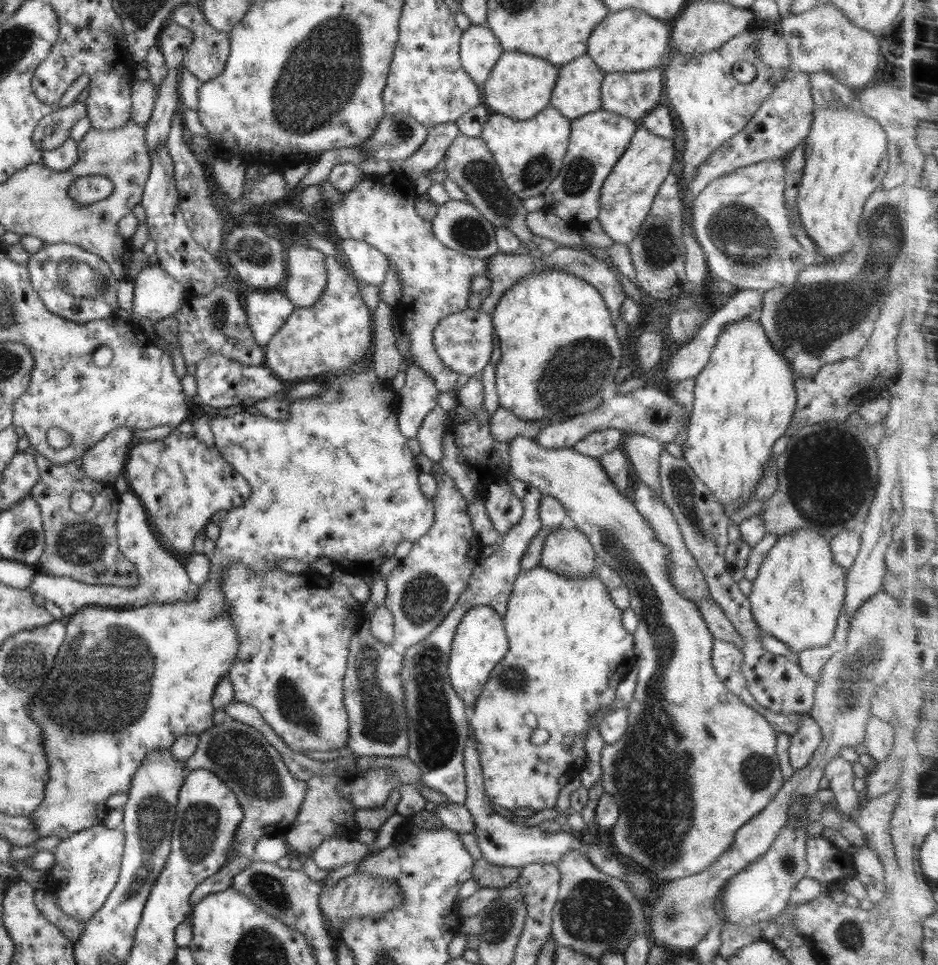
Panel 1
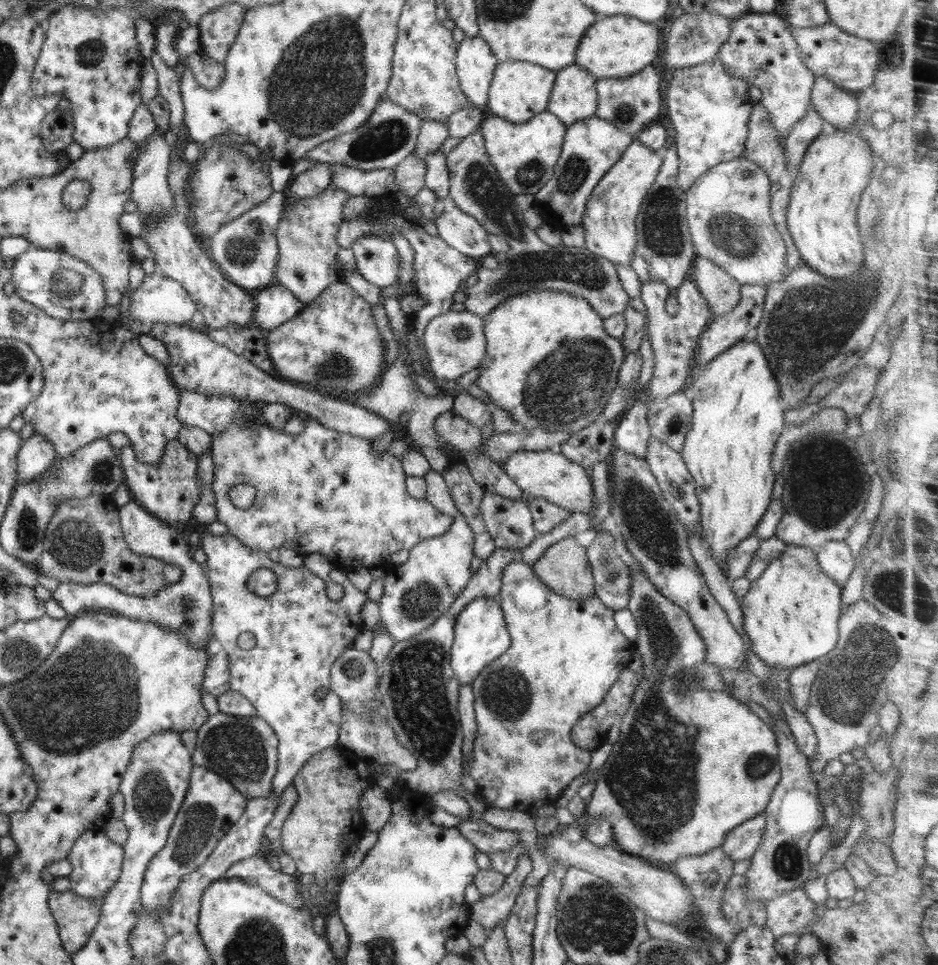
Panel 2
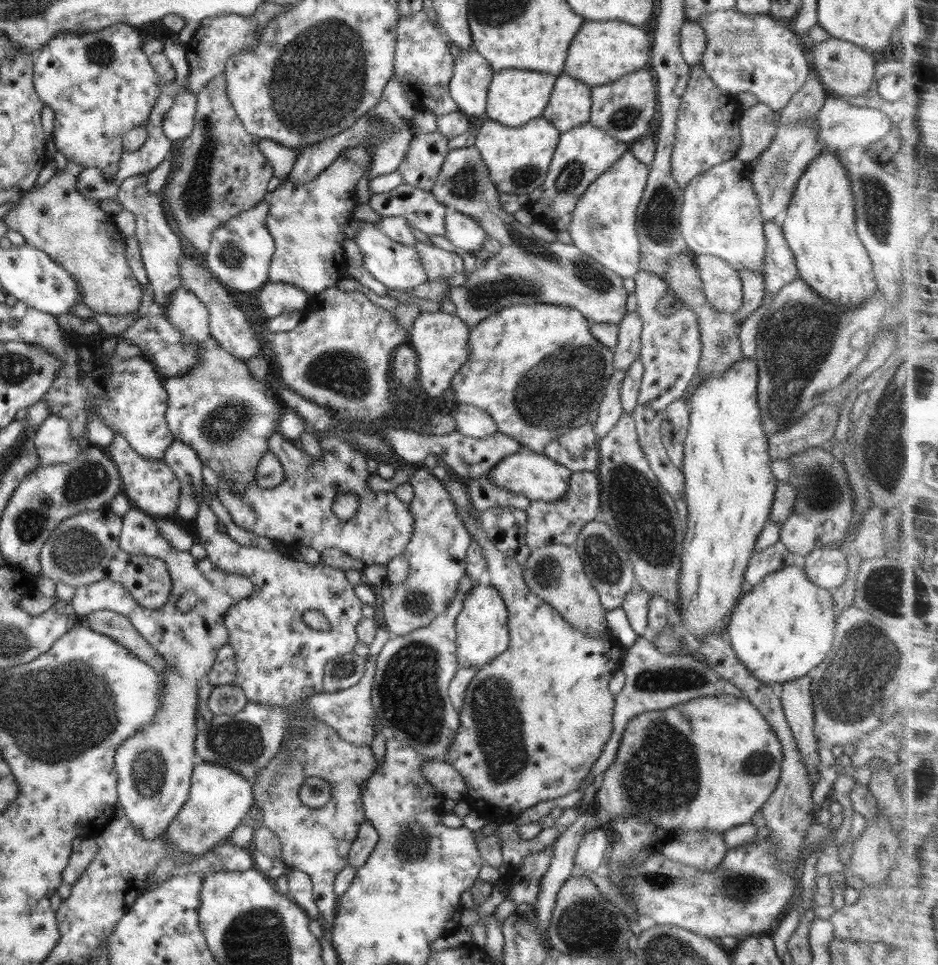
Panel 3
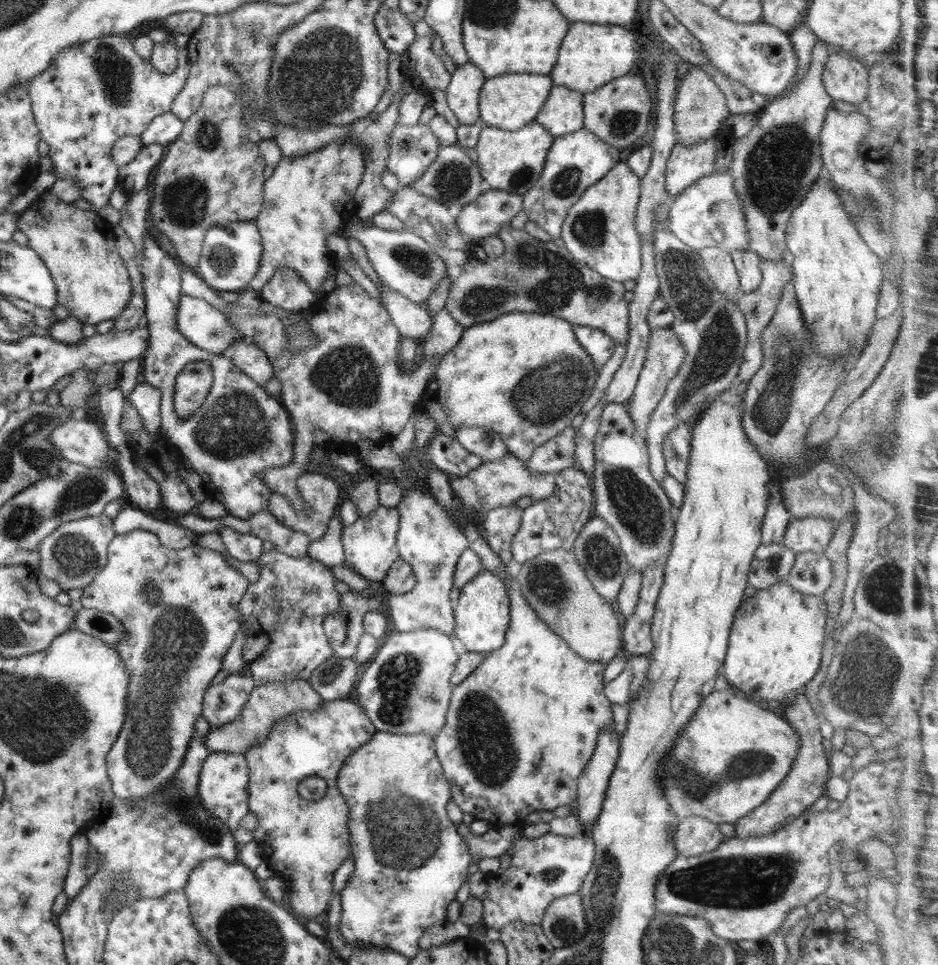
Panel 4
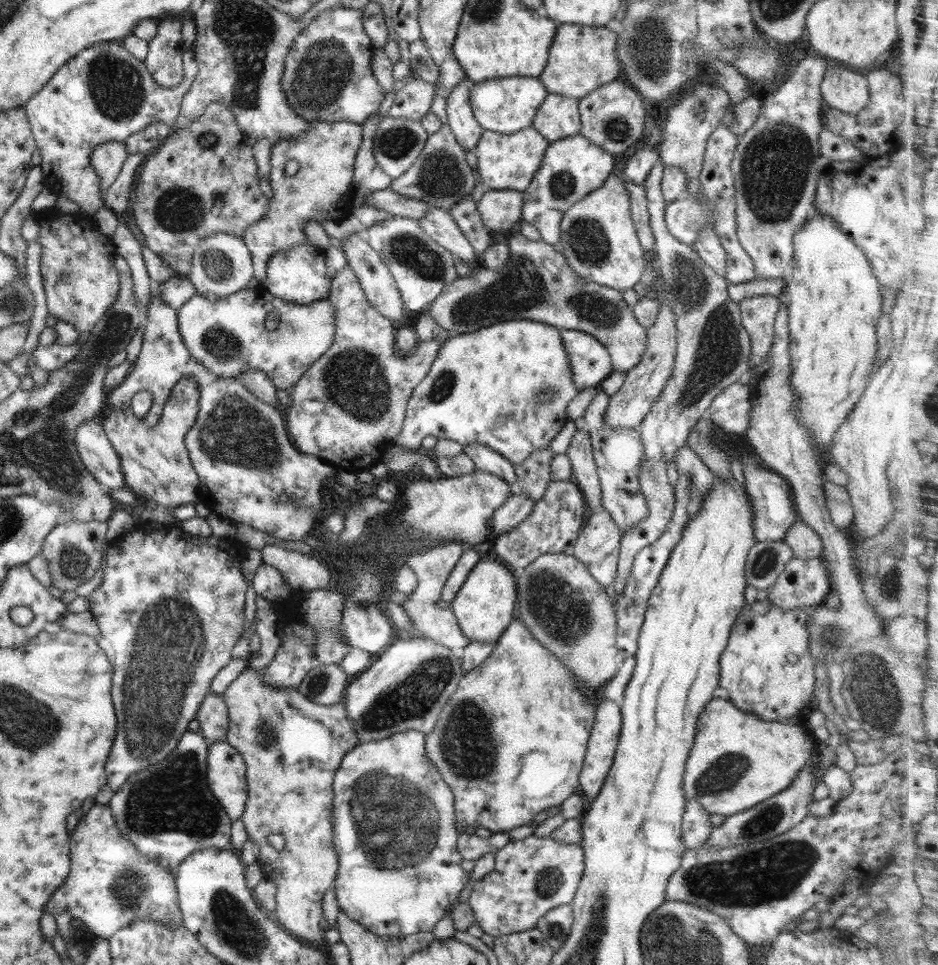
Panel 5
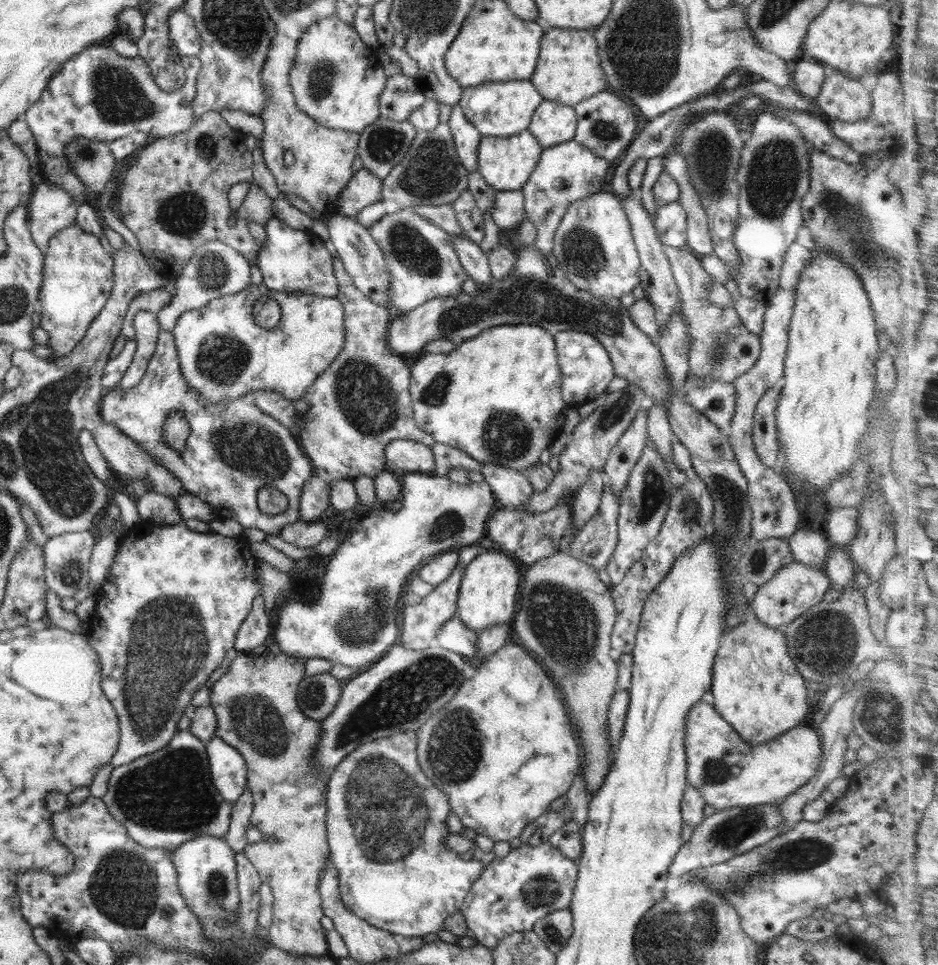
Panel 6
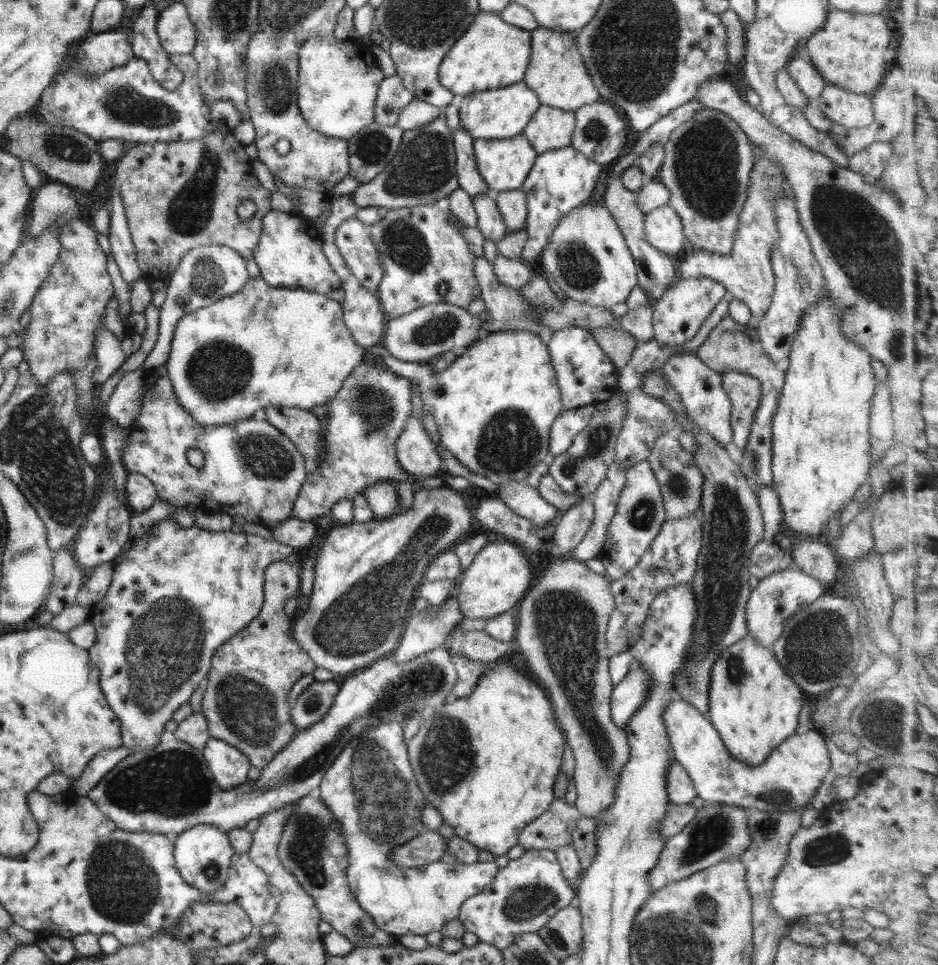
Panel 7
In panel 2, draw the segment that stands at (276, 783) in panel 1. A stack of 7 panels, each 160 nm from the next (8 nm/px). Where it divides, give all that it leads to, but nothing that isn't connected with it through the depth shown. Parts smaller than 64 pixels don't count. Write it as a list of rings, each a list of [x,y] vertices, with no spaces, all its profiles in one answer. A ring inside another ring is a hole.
[[[216,713],[196,731],[198,741],[192,752],[193,765],[202,766],[231,782],[247,801],[270,798],[271,786],[278,772],[277,737],[267,722],[257,714],[241,717]]]

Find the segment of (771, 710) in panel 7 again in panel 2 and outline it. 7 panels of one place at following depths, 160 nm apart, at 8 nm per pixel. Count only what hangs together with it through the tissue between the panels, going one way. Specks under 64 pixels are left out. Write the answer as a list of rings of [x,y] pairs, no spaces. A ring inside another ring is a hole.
[[[793,544],[787,545],[786,550],[778,558],[775,558],[768,566],[766,566],[765,571],[756,578],[756,580],[751,581],[748,592],[743,596],[742,601],[739,602],[744,615],[744,632],[751,642],[748,646],[749,650],[753,650],[753,653],[770,667],[773,665],[773,668],[782,668],[784,670],[787,668],[793,669],[802,664],[820,659],[836,648],[839,639],[838,623],[843,606],[841,601],[842,585],[834,582],[825,572],[823,572],[823,570],[821,570],[815,554],[816,551],[808,548],[807,546],[794,546]]]

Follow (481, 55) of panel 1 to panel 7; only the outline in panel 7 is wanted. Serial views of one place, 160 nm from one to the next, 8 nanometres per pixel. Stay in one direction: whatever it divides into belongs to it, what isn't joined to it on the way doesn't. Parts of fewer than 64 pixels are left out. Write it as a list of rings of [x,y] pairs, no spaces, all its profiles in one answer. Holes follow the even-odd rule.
[[[464,128],[453,131],[453,145],[457,158],[457,165],[455,166],[457,181],[459,187],[473,198],[489,190],[477,169],[473,149],[474,141],[475,138],[472,138]]]

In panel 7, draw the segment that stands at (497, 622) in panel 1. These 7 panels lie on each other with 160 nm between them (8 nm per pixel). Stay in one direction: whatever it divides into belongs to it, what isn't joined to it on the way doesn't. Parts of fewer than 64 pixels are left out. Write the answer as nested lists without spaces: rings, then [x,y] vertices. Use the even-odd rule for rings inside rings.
[[[508,541],[487,543],[460,576],[456,590],[460,612],[465,617],[484,620],[506,611],[515,612],[529,590],[530,582],[532,574],[526,551]]]

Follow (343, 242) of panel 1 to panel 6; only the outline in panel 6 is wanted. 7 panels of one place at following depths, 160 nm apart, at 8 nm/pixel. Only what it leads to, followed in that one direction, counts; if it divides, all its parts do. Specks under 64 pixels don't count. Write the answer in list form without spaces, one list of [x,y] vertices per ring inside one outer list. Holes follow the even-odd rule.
[[[412,207],[384,215],[369,228],[369,233],[382,250],[390,273],[392,308],[408,313],[434,298],[454,297],[462,292],[467,274],[454,250],[451,234],[415,213]]]

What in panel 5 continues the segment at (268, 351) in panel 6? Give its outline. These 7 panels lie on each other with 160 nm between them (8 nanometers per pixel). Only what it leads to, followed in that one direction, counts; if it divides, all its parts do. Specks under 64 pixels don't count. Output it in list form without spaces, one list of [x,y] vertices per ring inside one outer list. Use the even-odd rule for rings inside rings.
[[[258,286],[215,300],[192,296],[177,314],[179,333],[196,362],[223,378],[237,378],[247,370],[257,368],[269,376],[277,390],[288,391],[332,346],[334,309],[328,298],[310,304],[294,304]],[[270,312],[281,316],[277,330],[270,331],[264,327]]]

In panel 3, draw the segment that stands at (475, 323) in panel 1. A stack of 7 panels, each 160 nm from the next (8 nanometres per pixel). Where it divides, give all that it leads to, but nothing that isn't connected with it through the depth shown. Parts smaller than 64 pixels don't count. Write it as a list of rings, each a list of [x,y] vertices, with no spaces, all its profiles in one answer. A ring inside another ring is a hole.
[[[420,312],[414,320],[414,325],[408,333],[407,343],[413,347],[417,354],[419,368],[419,386],[422,392],[433,399],[439,399],[444,391],[452,384],[452,377],[468,360],[469,334],[473,326],[460,321],[458,315],[439,312]]]

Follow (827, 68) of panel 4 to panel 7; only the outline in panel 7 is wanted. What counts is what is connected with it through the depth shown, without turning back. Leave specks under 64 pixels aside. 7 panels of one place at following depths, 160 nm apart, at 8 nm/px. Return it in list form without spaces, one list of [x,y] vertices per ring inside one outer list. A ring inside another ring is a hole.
[[[835,84],[825,85],[816,101],[834,123],[846,128],[862,128],[874,120],[873,102],[866,94],[854,94]]]

